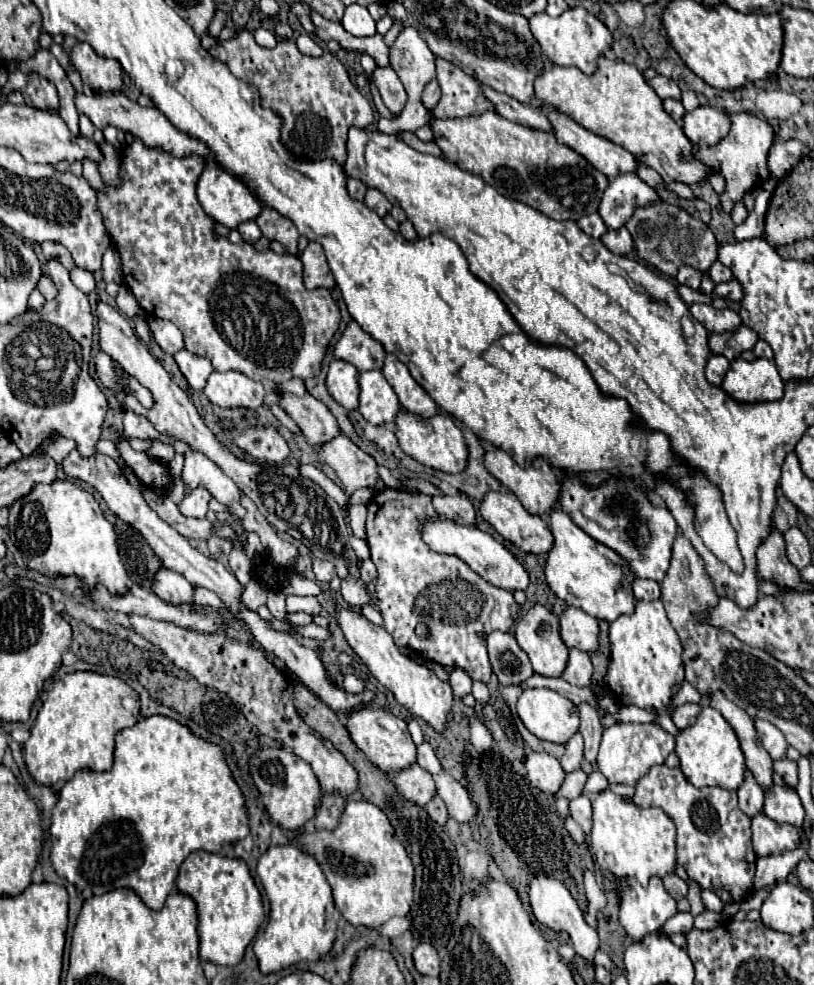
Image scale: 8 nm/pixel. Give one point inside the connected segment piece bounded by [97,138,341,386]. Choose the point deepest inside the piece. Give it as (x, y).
(245, 310)

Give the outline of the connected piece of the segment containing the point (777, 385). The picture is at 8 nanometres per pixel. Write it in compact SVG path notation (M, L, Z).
M743 358L733 360L721 386L729 396L733 396L739 402L759 402L759 400L769 402L769 400L779 400L783 396L783 380L779 376L779 370L775 362L767 358L755 358L751 362Z

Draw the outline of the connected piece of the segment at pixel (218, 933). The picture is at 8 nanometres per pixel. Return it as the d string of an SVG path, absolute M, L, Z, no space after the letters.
M205 850L191 852L179 868L177 886L197 902L199 912L199 954L219 966L235 966L243 960L245 948L255 938L265 912L261 892L241 858L227 858Z

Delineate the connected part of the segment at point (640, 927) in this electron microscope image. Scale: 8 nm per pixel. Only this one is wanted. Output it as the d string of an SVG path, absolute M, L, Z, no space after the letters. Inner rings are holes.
M615 878L615 886L625 888L619 902L619 924L633 940L641 940L643 936L661 930L665 920L677 914L677 902L667 894L661 878L651 878L647 888L643 888L637 880L631 880L631 878Z

